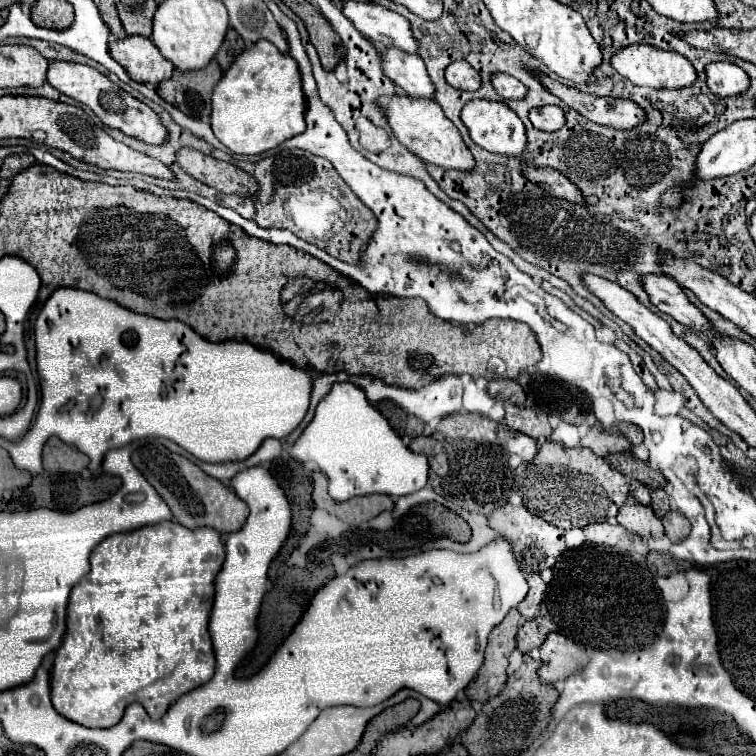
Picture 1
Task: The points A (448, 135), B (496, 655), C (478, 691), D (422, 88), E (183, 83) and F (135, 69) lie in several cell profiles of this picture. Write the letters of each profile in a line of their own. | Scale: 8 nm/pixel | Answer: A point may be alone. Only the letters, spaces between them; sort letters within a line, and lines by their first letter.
A
B C
D
E
F

